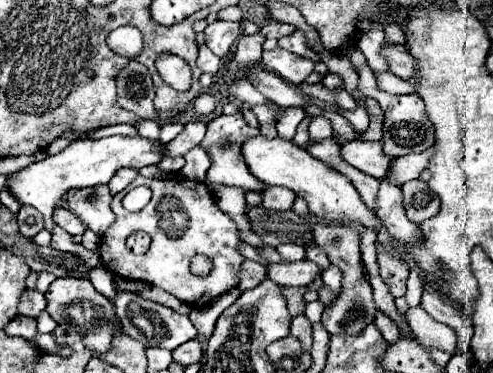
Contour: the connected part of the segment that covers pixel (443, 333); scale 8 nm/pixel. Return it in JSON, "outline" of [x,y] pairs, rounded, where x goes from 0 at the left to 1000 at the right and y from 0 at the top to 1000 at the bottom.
{"outline":[[[850,818],[846,823],[834,823],[826,839],[822,839],[822,855],[838,887],[838,903],[862,930],[862,936],[874,936],[874,930],[886,930],[886,936],[899,936],[907,946],[923,946],[927,936],[927,893],[882,861],[878,850],[870,850]]]}

